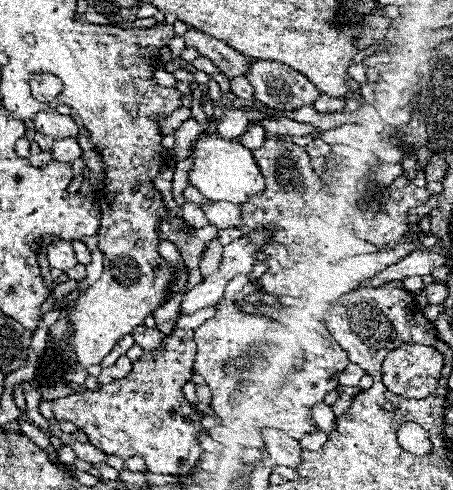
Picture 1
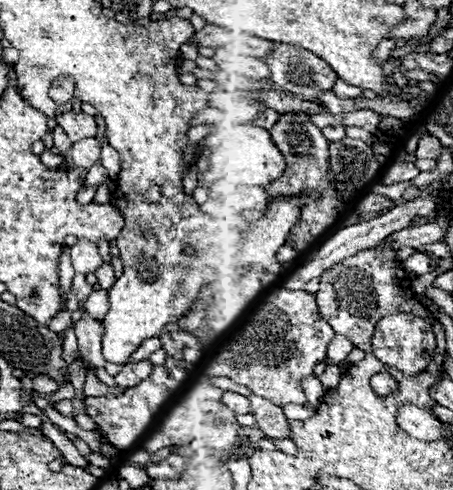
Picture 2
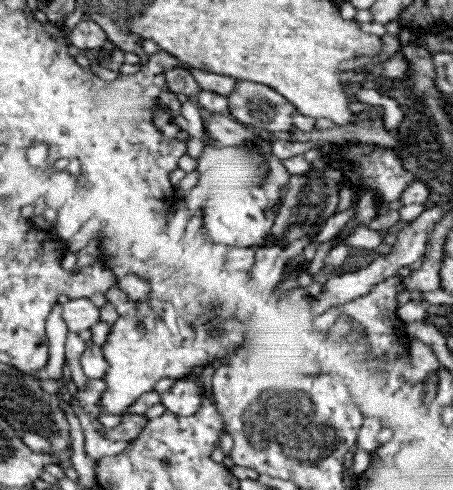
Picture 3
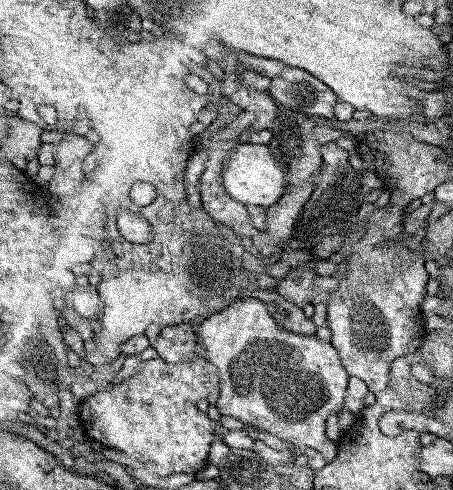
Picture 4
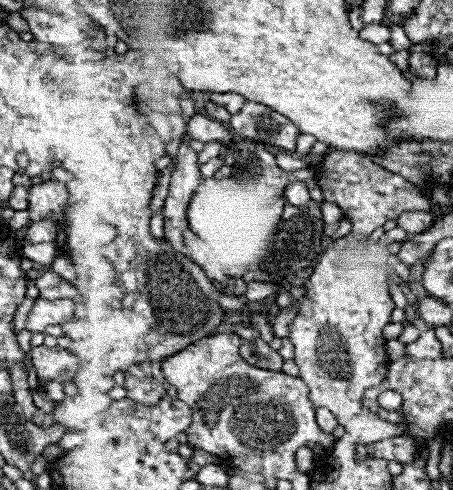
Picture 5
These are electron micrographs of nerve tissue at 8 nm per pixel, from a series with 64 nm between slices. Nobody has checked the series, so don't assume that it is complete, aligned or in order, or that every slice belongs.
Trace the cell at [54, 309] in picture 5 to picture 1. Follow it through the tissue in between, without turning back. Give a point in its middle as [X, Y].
[60, 254]

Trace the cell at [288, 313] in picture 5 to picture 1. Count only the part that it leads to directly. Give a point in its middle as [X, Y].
[349, 245]

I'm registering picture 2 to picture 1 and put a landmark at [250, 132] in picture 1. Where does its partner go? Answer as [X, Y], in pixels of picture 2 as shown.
[265, 114]

